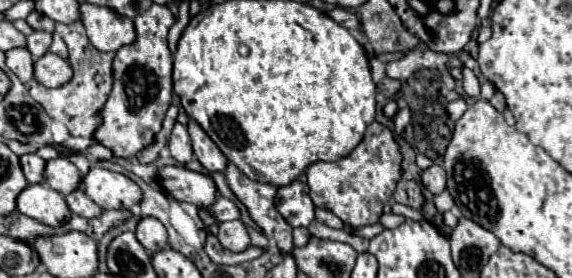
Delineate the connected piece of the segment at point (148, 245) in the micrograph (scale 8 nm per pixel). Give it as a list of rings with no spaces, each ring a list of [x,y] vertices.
[[[143,217],[143,219],[139,219],[137,229],[135,229],[135,235],[137,235],[137,241],[139,241],[149,253],[167,247],[167,233],[165,233],[163,225],[161,225],[159,221],[155,221],[153,217]]]

